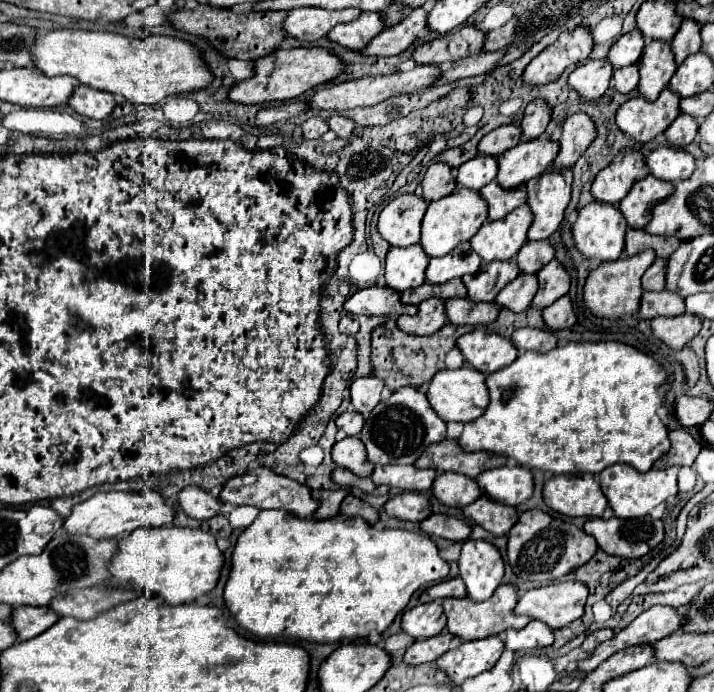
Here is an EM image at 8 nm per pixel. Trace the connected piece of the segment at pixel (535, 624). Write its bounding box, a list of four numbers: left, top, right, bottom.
[504,620,554,650]

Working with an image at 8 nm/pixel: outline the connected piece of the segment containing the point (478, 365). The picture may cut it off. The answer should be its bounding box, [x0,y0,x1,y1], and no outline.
[458,330,518,374]

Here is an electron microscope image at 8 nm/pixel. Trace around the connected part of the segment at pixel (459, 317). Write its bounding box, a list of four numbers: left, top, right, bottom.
[446,298,500,326]

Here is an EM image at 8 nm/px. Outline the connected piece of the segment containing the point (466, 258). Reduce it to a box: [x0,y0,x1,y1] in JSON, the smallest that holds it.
[426,242,482,284]

